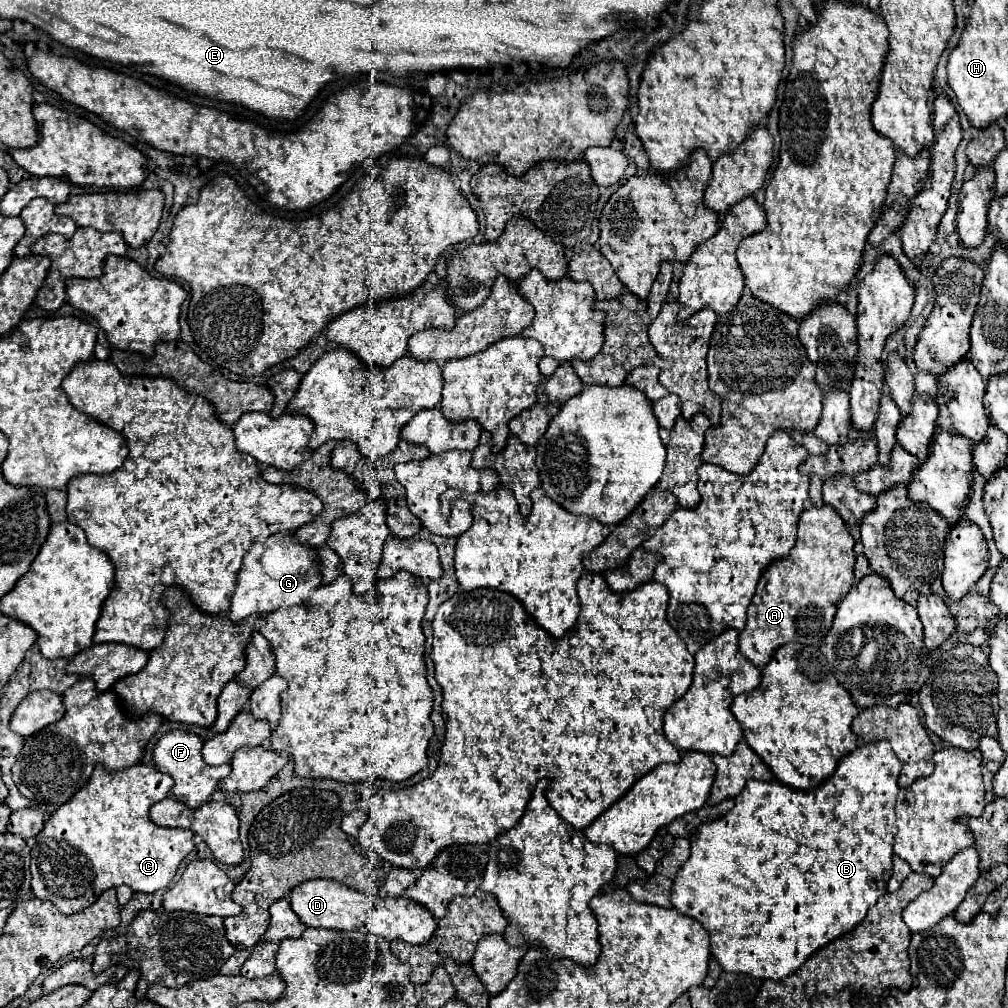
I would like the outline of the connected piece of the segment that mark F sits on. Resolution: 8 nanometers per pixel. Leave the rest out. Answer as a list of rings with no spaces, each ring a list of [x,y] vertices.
[[[175,729],[175,731],[165,733],[157,741],[155,751],[153,751],[153,761],[155,761],[157,769],[163,771],[163,773],[167,773],[167,775],[171,775],[175,779],[175,785],[171,789],[171,797],[177,799],[179,803],[185,803],[191,809],[207,803],[207,799],[211,797],[211,793],[217,789],[217,783],[231,773],[231,765],[209,767],[203,761],[203,757],[201,757],[201,747],[203,747],[203,741],[201,741],[199,735],[195,735],[191,731]]]

